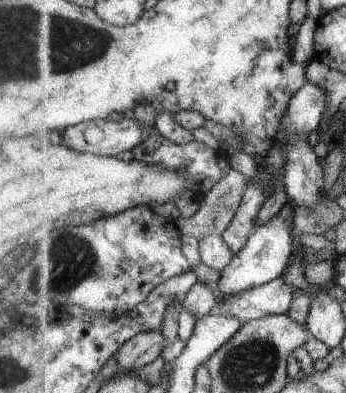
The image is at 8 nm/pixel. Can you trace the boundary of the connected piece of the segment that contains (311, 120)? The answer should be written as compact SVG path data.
M307 81L291 99L286 115L279 126L280 135L290 131L307 138L308 133L318 132L327 108L327 92Z

